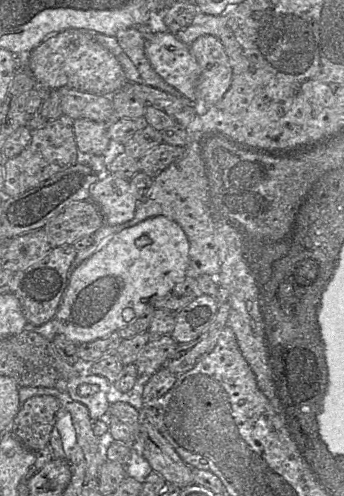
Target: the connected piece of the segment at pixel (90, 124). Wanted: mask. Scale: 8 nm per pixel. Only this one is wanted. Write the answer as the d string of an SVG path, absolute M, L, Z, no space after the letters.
M77 119L74 120L74 135L76 139L76 144L80 153L80 159L78 159L79 163L89 164L89 157L92 155L102 155L106 158L106 169L107 165L112 161L114 156L119 153L124 152L124 145L114 145L114 143L110 140L107 134L108 125L105 123L95 122L89 119Z

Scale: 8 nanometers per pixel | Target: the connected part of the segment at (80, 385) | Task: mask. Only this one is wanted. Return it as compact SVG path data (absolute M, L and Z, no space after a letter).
M82 371L68 382L65 397L84 404L97 421L106 419L114 395L113 385L105 377Z

